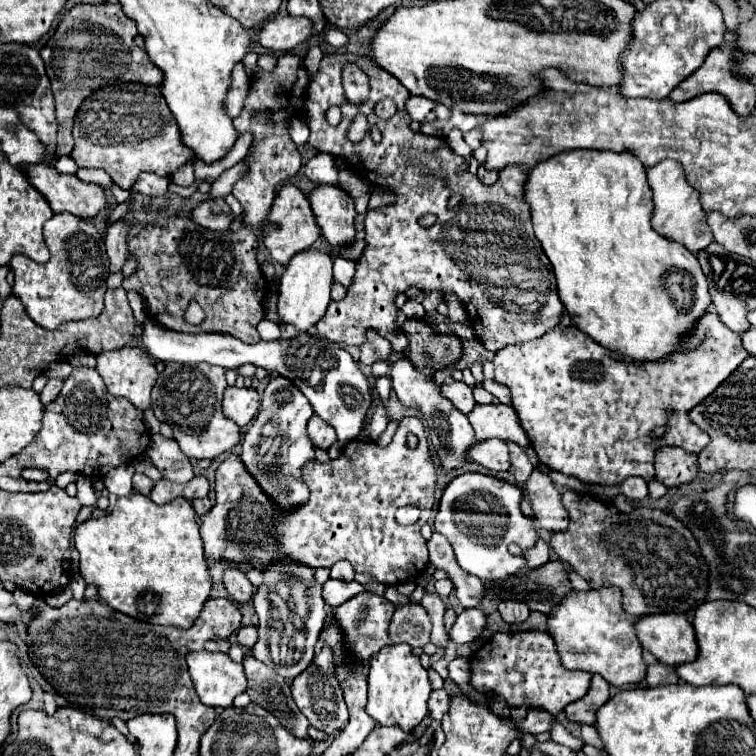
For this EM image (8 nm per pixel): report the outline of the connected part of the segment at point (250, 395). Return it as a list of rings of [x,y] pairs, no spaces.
[[[227,387],[223,393],[223,413],[239,427],[245,427],[259,411],[259,393],[253,387]]]

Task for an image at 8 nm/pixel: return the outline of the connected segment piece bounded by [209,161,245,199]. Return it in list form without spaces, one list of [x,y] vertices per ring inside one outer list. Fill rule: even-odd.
[[[239,161],[239,163],[233,165],[231,169],[223,171],[223,175],[221,175],[219,179],[213,181],[211,191],[209,191],[209,197],[213,197],[213,199],[219,199],[219,197],[225,199],[227,195],[231,195],[233,185],[243,177],[243,173],[245,173],[245,165],[243,165],[243,161]]]

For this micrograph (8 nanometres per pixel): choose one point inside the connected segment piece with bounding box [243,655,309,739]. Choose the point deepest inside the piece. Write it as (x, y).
(266, 688)

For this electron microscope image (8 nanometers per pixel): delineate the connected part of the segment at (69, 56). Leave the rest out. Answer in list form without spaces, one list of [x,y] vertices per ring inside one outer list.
[[[99,3],[99,5],[75,5],[63,19],[57,31],[53,33],[47,47],[41,49],[41,57],[47,67],[51,81],[55,111],[59,123],[57,135],[57,155],[71,155],[73,149],[73,117],[79,105],[103,85],[121,83],[143,83],[143,85],[161,85],[163,71],[157,65],[151,65],[145,49],[133,43],[135,21],[131,21],[121,5]]]

